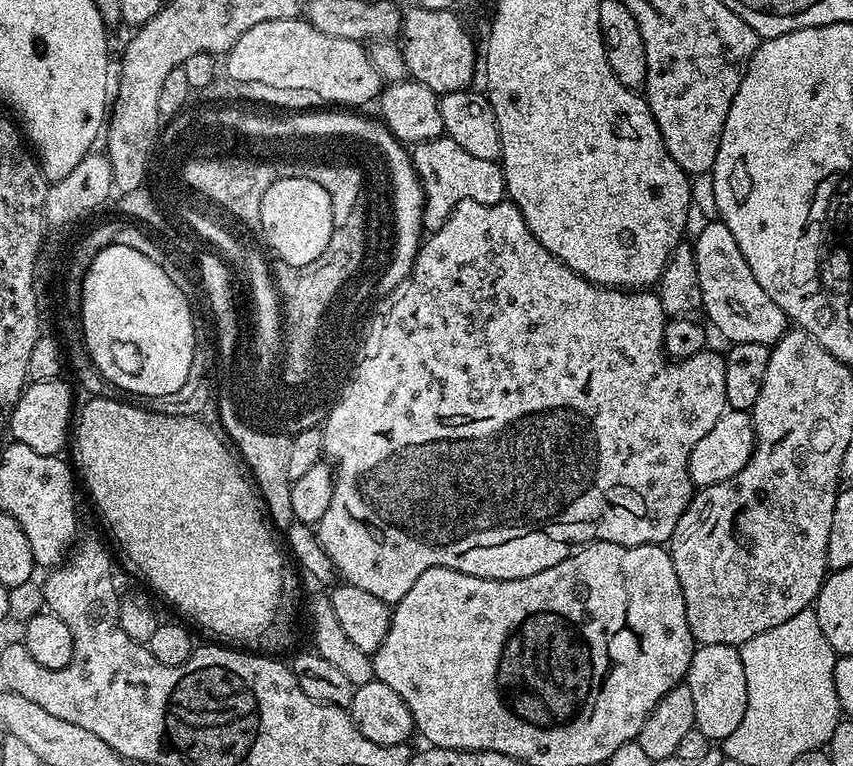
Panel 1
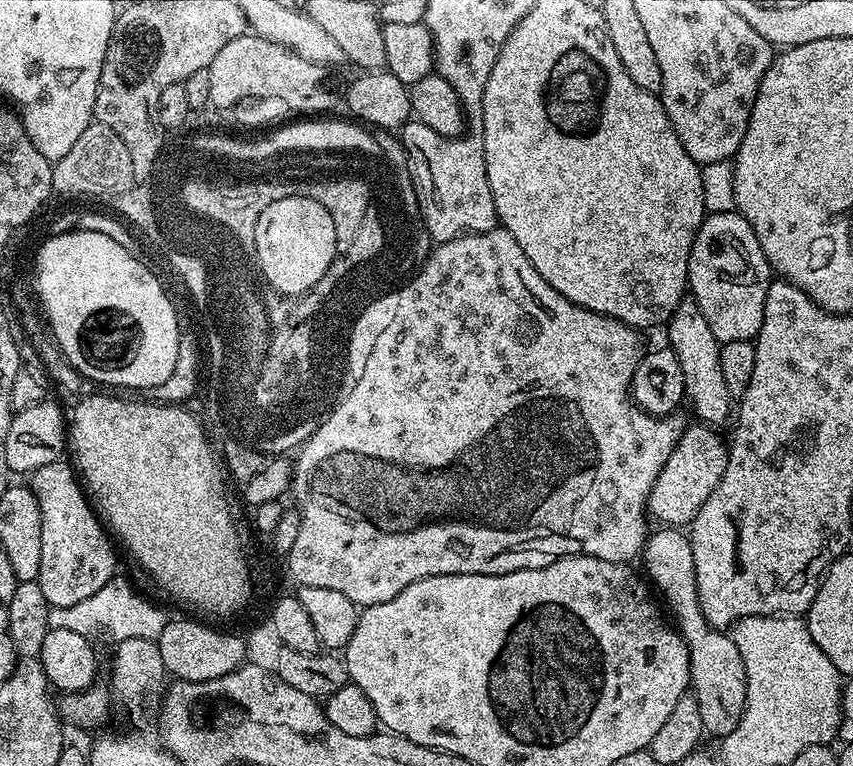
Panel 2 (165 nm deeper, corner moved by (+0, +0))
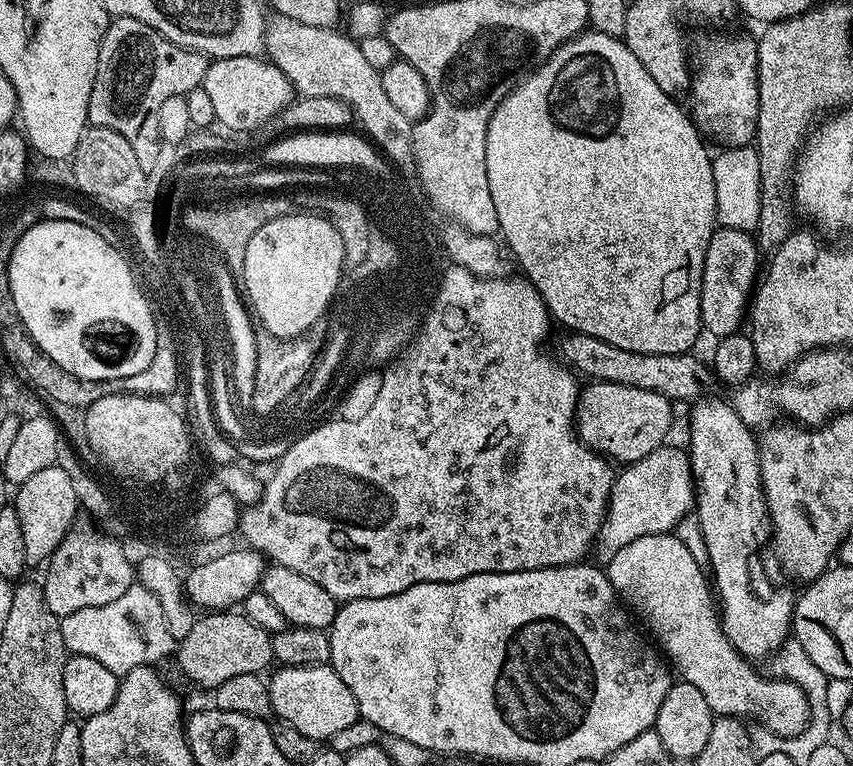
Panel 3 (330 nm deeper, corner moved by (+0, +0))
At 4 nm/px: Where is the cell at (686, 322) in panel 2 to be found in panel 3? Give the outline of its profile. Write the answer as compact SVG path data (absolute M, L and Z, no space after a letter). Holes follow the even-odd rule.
M709 395L707 398L701 398L691 405L692 417L688 420L688 444L686 443L686 451L688 461L692 467L692 482L696 489L694 515L696 515L698 522L702 526L702 538L706 538L706 551L710 554L710 566L712 567L710 580L714 585L715 595L718 597L720 625L724 628L726 638L730 638L733 646L735 646L748 661L767 661L772 653L777 652L779 648L783 646L784 641L789 639L792 630L794 592L791 592L788 588L779 588L778 585L772 584L771 578L764 573L764 568L760 565L760 547L766 542L769 543L770 540L770 521L768 519L768 500L764 497L764 487L760 481L760 445L758 443L757 433L753 431L753 429L748 428L746 422L742 422L742 418L738 418L738 414L727 399L719 400L718 397L711 396L712 395Z

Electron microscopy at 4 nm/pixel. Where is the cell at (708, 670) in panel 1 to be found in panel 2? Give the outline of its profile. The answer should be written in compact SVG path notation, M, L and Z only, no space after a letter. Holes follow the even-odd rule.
M660 526L657 529L644 542L643 571L646 576L648 571L647 579L654 585L662 600L664 595L663 603L666 608L668 603L667 611L676 615L675 627L688 644L692 675L690 692L698 702L704 731L709 737L723 738L731 734L734 726L738 726L744 713L748 685L746 666L742 666L742 654L738 654L738 646L734 646L731 635L727 631L712 628L702 614L698 602L698 586L694 578L694 556L687 535L676 526Z

